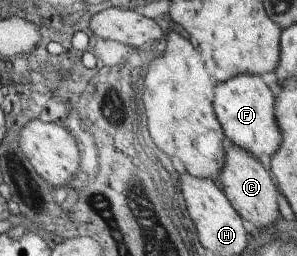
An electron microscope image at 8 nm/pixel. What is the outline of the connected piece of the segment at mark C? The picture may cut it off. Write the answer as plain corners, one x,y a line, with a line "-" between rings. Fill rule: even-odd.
229,139
224,140
226,159
219,182
220,187
241,218
252,228
269,228
273,226
281,213
279,212
279,194
271,172
265,170
259,160
248,152
235,146

